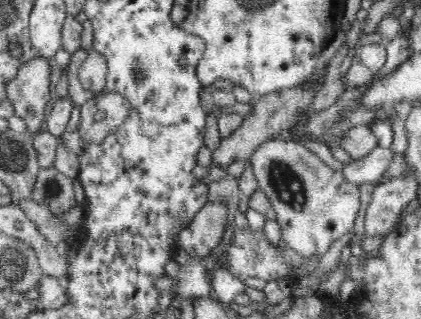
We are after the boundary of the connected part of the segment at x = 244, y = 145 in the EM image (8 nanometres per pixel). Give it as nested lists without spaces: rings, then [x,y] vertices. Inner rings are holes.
[[[322,77],[318,82],[318,87],[315,88],[303,88],[301,84],[255,98],[252,102],[252,111],[243,116],[241,126],[226,139],[220,139],[217,150],[212,151],[212,164],[218,164],[221,168],[228,168],[228,164],[235,162],[235,160],[244,163],[249,161],[250,156],[260,144],[271,140],[274,136],[284,134],[291,128],[291,124],[292,126],[296,124],[295,115],[299,116],[300,112],[312,106],[313,97],[323,83],[324,78]]]

